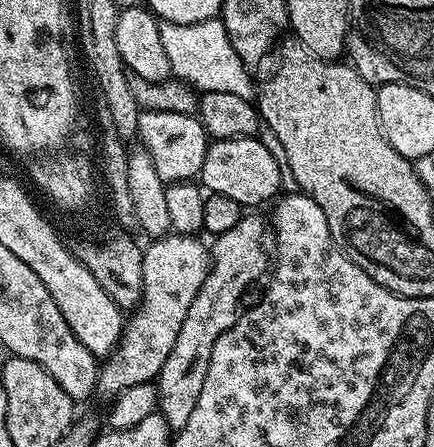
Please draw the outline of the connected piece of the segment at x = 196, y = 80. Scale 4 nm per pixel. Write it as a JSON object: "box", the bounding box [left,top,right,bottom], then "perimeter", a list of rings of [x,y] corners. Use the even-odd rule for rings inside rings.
{"box":[161,17,256,101],"perimeter":[[[217,17],[196,24],[174,24],[165,21],[161,24],[161,33],[172,74],[177,80],[187,82],[200,93],[225,91],[230,95],[240,95],[247,101],[255,98],[256,83],[253,83],[249,68],[242,63],[234,45],[230,43],[221,19]]]}

